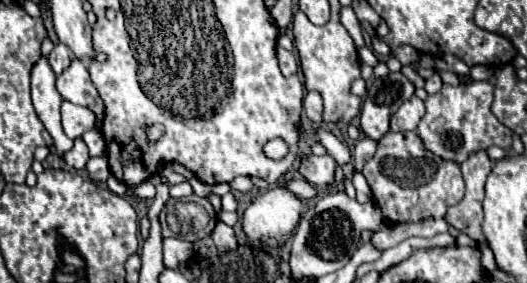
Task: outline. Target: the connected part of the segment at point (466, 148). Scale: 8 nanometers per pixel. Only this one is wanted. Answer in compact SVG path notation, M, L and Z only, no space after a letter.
M463 82L459 86L443 84L437 94L425 98L427 112L417 126L417 134L421 136L427 150L457 164L465 162L469 154L477 150L487 150L493 144L507 150L511 148L511 130L495 118L495 114L491 112L491 102L491 82Z

